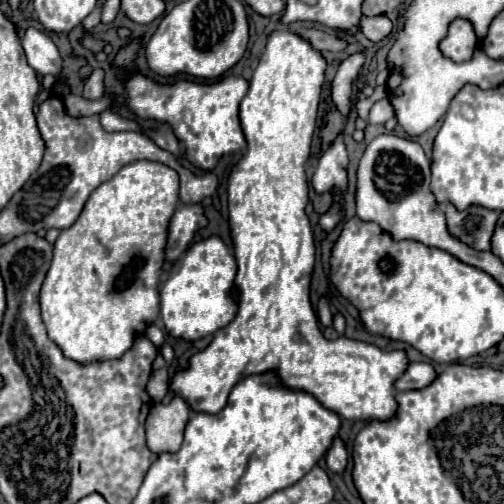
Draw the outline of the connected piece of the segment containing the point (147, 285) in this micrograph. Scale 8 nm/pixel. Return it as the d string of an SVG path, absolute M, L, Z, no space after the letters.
M136 161L122 167L112 179L102 183L86 201L78 221L60 231L54 243L54 259L40 293L42 319L48 337L74 361L104 361L122 357L132 347L134 335L144 333L144 325L158 319L158 281L164 263L166 229L178 205L178 173L162 163Z

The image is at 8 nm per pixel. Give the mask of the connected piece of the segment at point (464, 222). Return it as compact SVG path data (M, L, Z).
M446 203L444 211L446 211L448 229L456 239L464 241L466 245L478 251L490 249L490 237L498 221L496 211L490 211L480 205L470 205L464 211L460 211L452 203Z

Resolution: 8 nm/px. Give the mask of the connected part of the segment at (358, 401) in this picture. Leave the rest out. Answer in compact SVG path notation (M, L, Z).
M276 31L268 37L266 51L262 53L250 81L250 91L240 103L240 123L248 147L228 177L230 237L238 263L232 299L236 301L238 311L226 327L214 333L210 345L194 353L188 361L188 367L172 377L170 391L162 403L170 403L172 397L180 395L194 413L216 415L224 409L228 395L236 383L254 373L262 375L274 371L284 387L314 395L326 409L338 413L344 419L390 419L396 411L394 381L408 367L404 351L388 353L372 343L354 341L348 337L328 341L318 329L318 317L314 315L308 297L310 273L314 265L314 237L308 215L304 211L308 203L308 179L304 165L310 157L324 69L324 57L314 51L302 37L290 31Z

